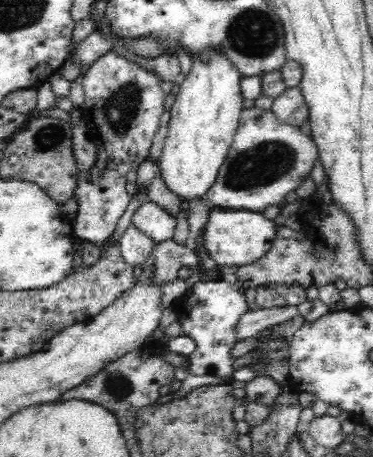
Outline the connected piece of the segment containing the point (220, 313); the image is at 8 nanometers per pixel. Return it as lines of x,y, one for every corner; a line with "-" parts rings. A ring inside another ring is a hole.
205,280
195,282
192,287
173,302
177,320
182,325
182,334
190,337
195,343
195,351
188,357
191,375
211,375
230,378
235,370
232,365
231,349
235,339
235,324
248,310
245,294
236,285
225,280

